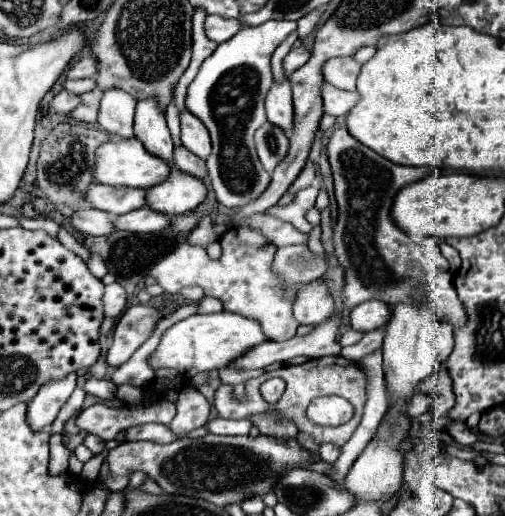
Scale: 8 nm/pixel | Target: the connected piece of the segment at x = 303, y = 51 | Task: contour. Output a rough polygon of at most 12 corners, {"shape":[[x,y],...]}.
{"shape":[[305,46],[283,58],[285,72],[295,72],[309,60]]}

